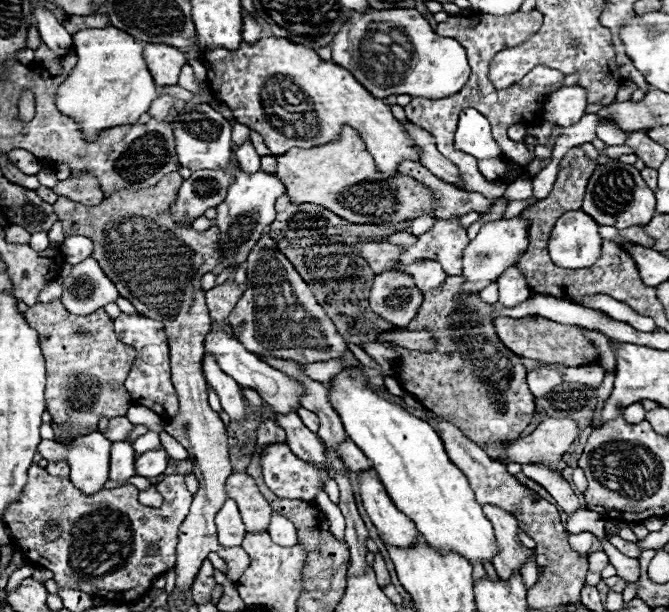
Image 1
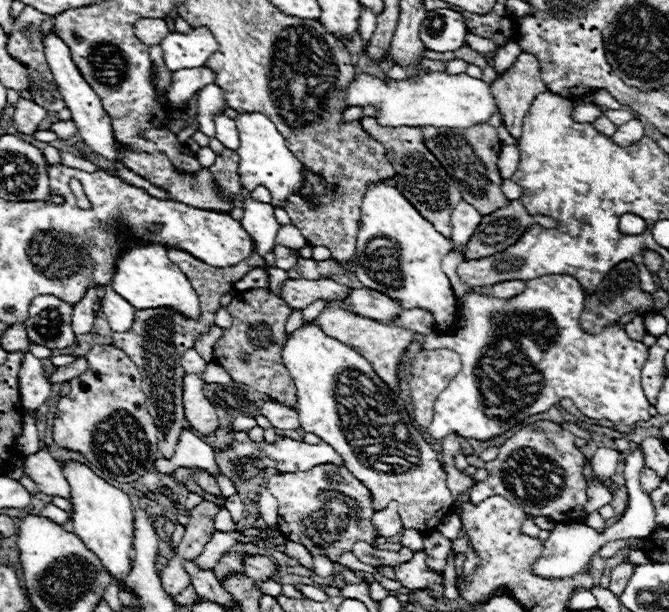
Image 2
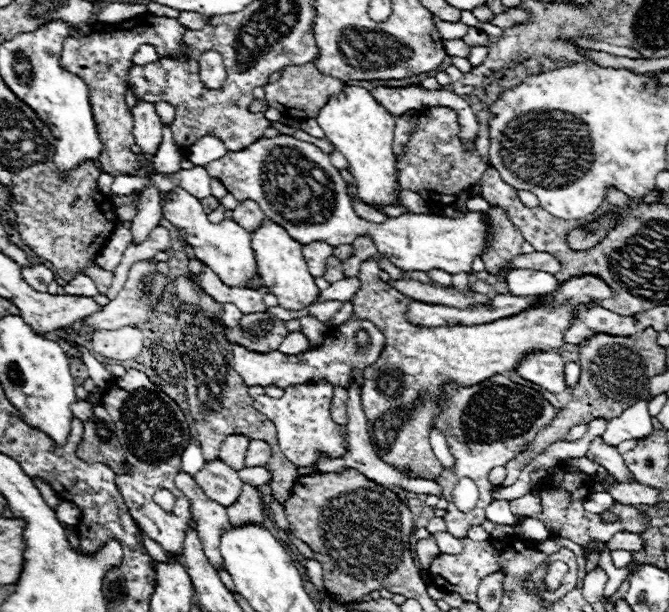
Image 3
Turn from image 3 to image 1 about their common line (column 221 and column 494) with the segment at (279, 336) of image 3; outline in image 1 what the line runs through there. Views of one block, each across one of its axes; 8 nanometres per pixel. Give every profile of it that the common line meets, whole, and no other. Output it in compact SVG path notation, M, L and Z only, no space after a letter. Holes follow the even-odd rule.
M498 316L494 324L500 340L522 358L530 358L538 362L564 362L566 366L588 366L596 362L596 350L582 336L578 326L564 326L542 316L532 316L532 318Z

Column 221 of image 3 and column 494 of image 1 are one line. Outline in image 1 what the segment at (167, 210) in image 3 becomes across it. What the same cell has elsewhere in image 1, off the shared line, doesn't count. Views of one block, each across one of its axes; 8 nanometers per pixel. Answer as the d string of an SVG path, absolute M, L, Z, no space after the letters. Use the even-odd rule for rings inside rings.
M510 218L510 220L496 220L488 222L480 228L478 236L468 244L464 250L464 268L462 276L468 280L464 284L464 292L480 292L484 286L494 282L508 266L514 266L520 258L520 254L528 246L528 222L522 218Z

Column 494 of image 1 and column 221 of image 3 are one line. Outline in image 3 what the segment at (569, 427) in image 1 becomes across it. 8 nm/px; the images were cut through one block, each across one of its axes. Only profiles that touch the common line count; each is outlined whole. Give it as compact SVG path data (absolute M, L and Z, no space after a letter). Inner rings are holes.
M242 434L226 436L226 440L220 446L220 460L228 462L228 466L232 466L234 470L242 470L248 442L250 440L246 436L242 436Z

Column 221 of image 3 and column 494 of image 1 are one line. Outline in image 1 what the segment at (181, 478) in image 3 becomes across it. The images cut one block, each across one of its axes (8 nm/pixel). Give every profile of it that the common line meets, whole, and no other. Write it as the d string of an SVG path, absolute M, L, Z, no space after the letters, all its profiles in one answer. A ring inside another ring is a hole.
M482 504L482 510L490 518L494 526L494 538L498 542L498 552L494 554L492 564L498 576L506 580L512 576L512 572L520 570L520 566L526 562L532 550L518 540L518 522L510 512L490 504Z

